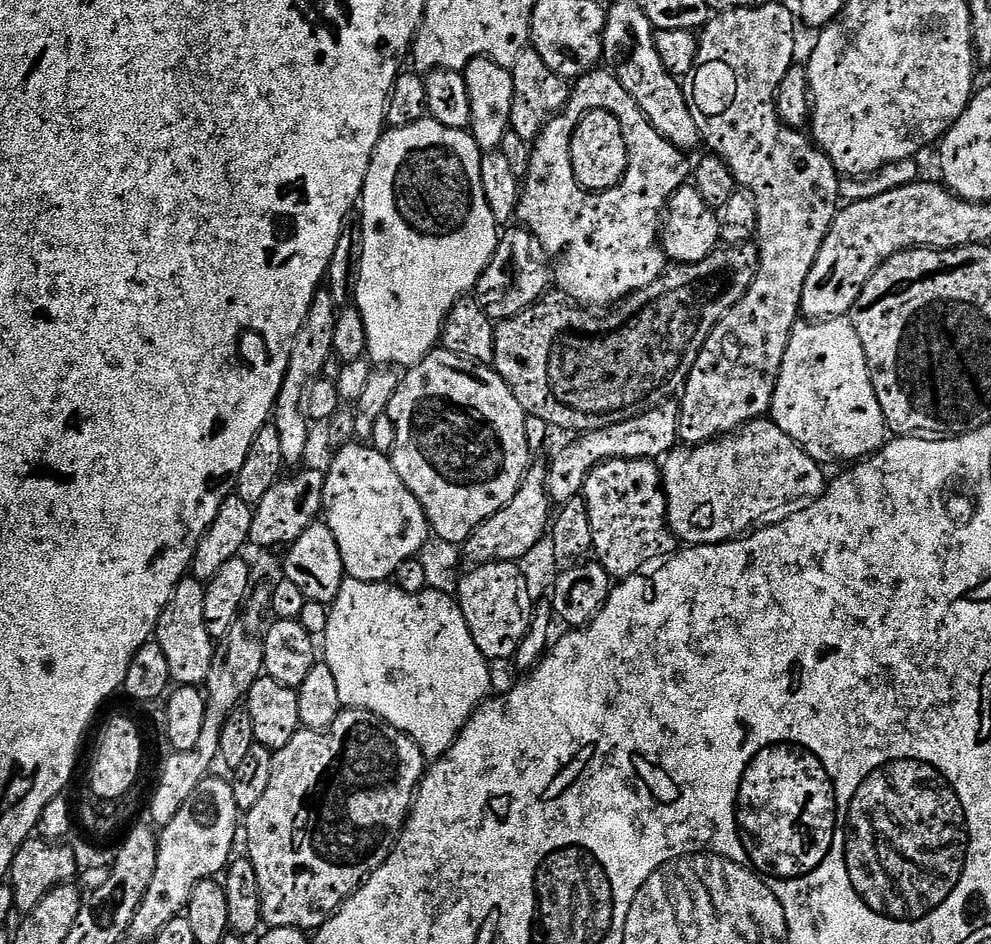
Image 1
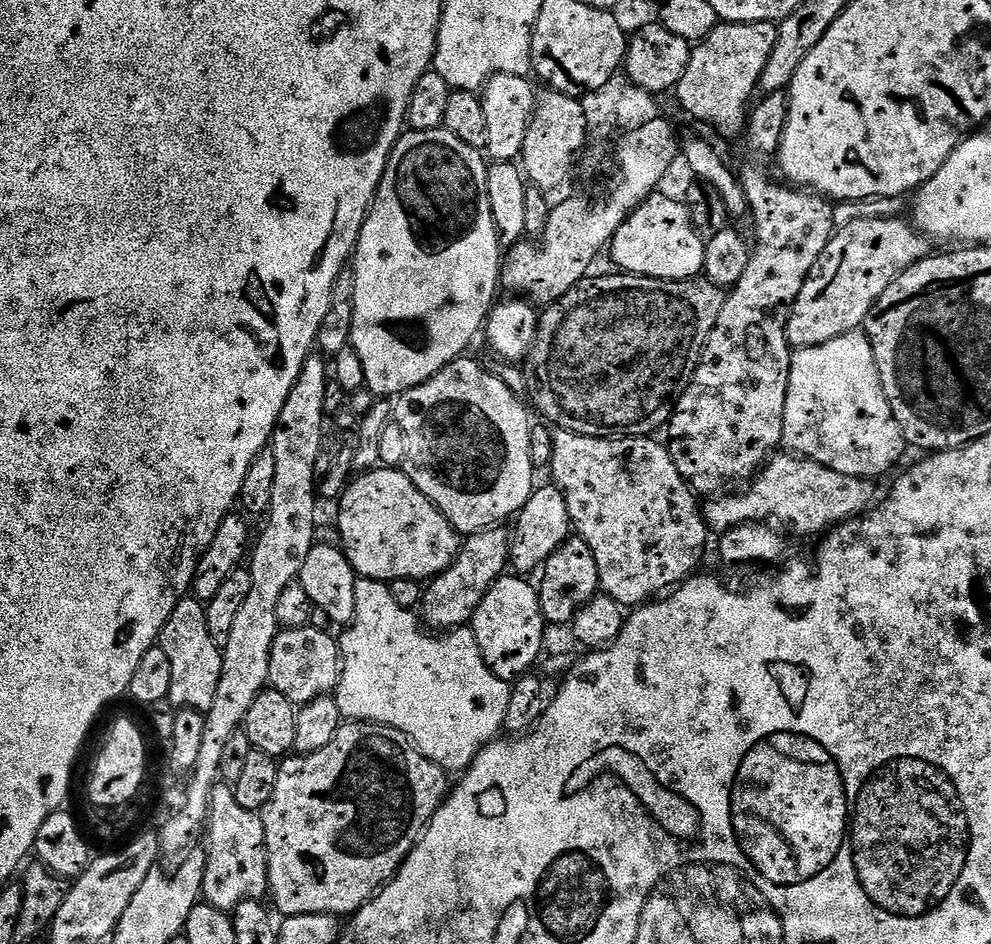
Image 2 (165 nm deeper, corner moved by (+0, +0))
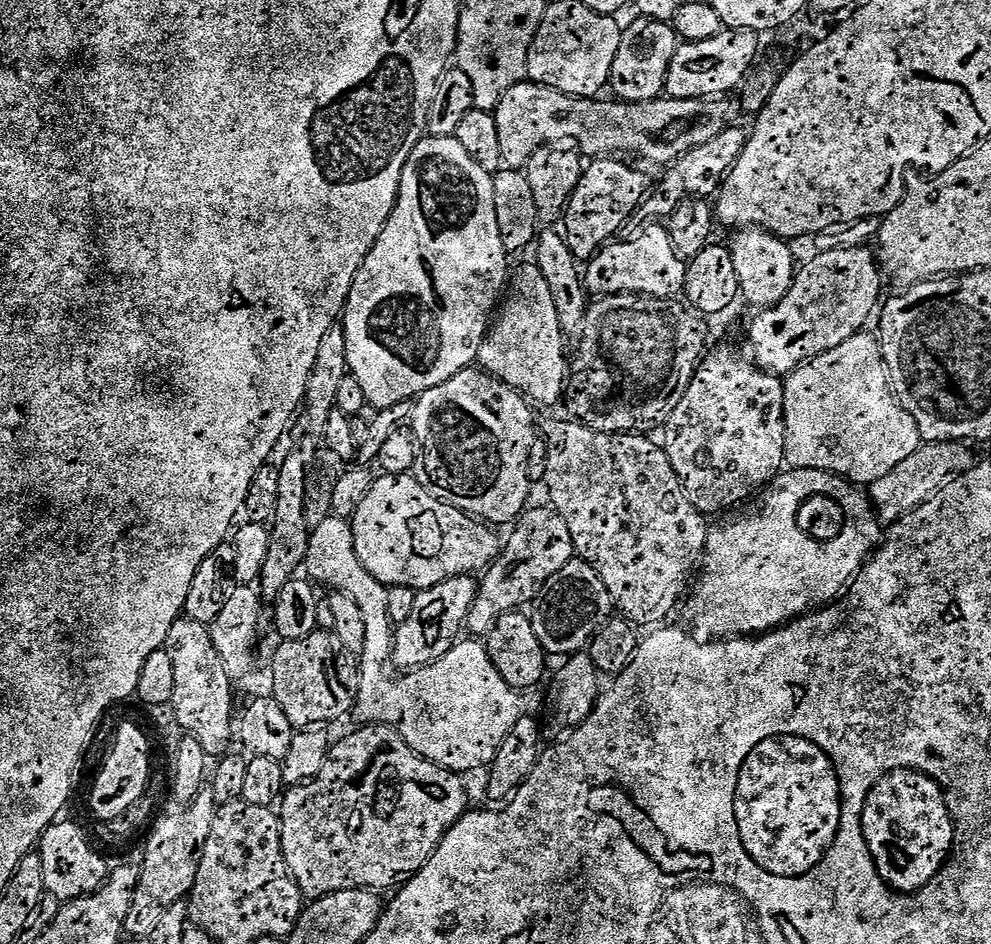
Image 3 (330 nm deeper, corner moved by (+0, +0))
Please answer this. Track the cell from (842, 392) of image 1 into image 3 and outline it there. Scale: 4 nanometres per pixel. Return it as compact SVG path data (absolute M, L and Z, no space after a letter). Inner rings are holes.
M860 332L842 342L842 346L834 346L834 350L801 364L796 372L788 373L784 380L784 454L791 467L833 472L857 486L867 486L890 474L920 448L922 441L918 422L914 422L892 391L892 377L884 360L884 350L879 339L873 333L871 336L870 332Z

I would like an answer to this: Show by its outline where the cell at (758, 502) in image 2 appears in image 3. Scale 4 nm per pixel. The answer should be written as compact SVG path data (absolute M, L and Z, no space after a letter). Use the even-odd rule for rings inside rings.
M954 440L937 444L921 443L920 448L910 454L910 458L906 458L906 462L896 466L885 477L878 478L878 482L867 485L866 495L872 501L877 517L884 522L895 522L909 516L957 476L970 471L974 466L974 459L972 460L972 452L968 448L971 447L967 443Z

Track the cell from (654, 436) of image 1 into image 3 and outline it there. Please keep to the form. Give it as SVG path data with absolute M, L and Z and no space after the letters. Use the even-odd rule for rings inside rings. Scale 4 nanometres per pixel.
M529 507L515 521L512 530L512 537L506 540L496 563L483 573L479 581L476 601L466 625L467 631L473 637L487 637L508 612L523 609L523 604L531 605L551 584L552 579L576 556L576 547L572 545L566 522L560 513L551 507Z

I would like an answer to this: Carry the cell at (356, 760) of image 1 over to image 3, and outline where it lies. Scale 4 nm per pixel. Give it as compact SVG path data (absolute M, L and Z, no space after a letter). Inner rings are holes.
M384 724L360 726L357 732L350 733L345 740L337 739L332 745L331 752L328 753L326 766L322 768L319 775L313 780L289 787L285 791L282 803L278 808L284 857L301 892L304 893L305 897L319 898L321 896L329 896L335 892L341 892L342 890L358 890L359 888L381 890L380 888L392 887L392 889L395 889L397 886L411 880L416 873L422 870L422 866L426 866L426 862L435 854L436 848L439 847L444 836L469 811L468 792L464 789L464 784L460 780L463 779L457 773L450 771L448 768L438 766L426 758L422 758L393 728L388 728Z

